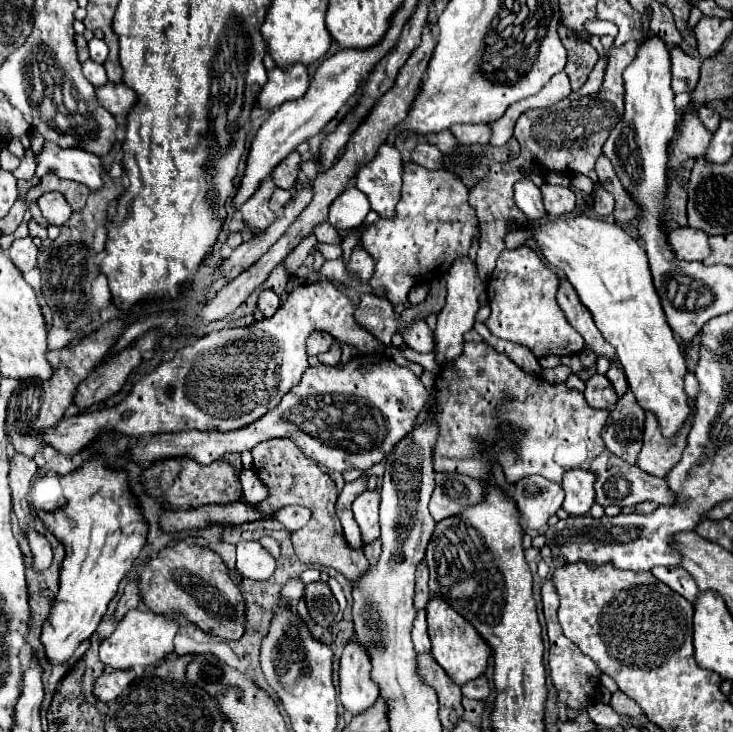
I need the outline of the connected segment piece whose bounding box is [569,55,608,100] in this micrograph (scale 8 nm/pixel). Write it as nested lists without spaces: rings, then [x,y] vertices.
[[[605,55],[597,61],[597,66],[595,66],[595,68],[593,68],[593,72],[589,74],[587,82],[585,82],[585,84],[583,84],[579,90],[575,90],[575,92],[569,96],[571,100],[577,100],[577,98],[581,98],[581,96],[591,96],[591,94],[595,94],[595,92],[601,88],[601,84],[603,84],[604,80],[607,58],[608,56]]]

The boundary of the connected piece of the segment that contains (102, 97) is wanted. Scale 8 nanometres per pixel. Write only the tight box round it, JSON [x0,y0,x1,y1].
[95,82,137,116]

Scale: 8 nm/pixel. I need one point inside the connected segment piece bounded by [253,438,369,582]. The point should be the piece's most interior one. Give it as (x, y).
(291, 478)

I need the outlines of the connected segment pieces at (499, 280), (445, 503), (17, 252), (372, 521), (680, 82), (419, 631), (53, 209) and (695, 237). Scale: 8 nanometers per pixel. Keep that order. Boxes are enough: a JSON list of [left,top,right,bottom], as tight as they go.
[[485,246,585,358],[429,472,483,522],[9,236,37,272],[353,490,379,542],[671,46,701,92],[413,610,431,654],[37,192,71,226],[667,228,711,260]]

